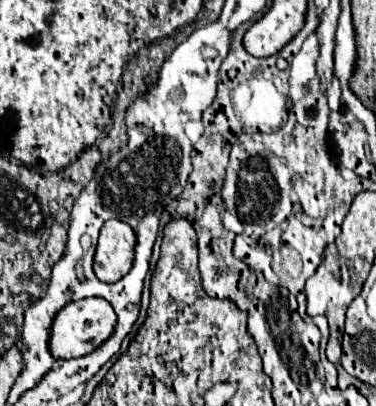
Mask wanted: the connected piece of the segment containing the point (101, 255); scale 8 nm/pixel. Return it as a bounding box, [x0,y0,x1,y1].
[93,219,133,283]

